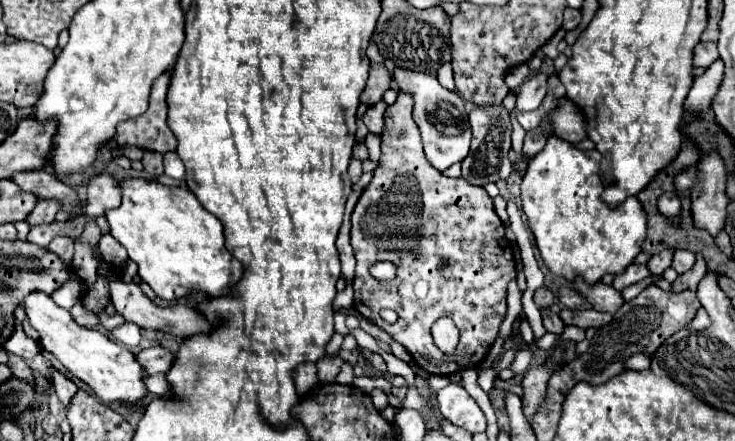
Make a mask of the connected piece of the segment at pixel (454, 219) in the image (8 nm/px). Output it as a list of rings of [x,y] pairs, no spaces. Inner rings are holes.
[[[399,93],[397,101],[393,105],[387,107],[387,113],[385,113],[385,133],[381,135],[381,159],[379,159],[379,167],[375,169],[375,175],[373,175],[373,181],[365,187],[359,203],[355,205],[355,211],[351,215],[351,247],[353,247],[353,253],[355,253],[355,259],[357,259],[357,271],[355,271],[355,279],[353,279],[353,289],[355,289],[355,309],[369,321],[377,323],[377,327],[381,327],[385,333],[389,333],[397,343],[401,343],[411,355],[413,355],[413,363],[417,367],[421,367],[423,371],[431,373],[431,375],[451,375],[451,373],[457,373],[459,369],[465,369],[465,367],[477,367],[481,365],[481,361],[485,359],[487,351],[491,349],[497,333],[499,333],[499,325],[505,317],[505,311],[507,311],[507,291],[497,291],[497,287],[501,285],[509,285],[509,281],[515,277],[515,259],[513,259],[513,249],[509,245],[509,241],[505,239],[505,227],[501,223],[501,219],[497,217],[497,213],[493,211],[493,199],[487,195],[487,191],[483,187],[477,187],[477,185],[471,185],[463,179],[449,179],[445,177],[443,173],[439,173],[435,167],[431,167],[431,163],[425,159],[423,155],[423,147],[421,147],[421,137],[419,137],[419,129],[411,117],[411,97],[405,95],[405,93]],[[377,261],[391,261],[395,267],[397,267],[397,275],[395,279],[391,281],[377,281],[371,277],[369,269],[373,263]],[[379,309],[393,309],[397,311],[399,319],[395,325],[383,325],[383,321],[379,319]],[[439,317],[451,317],[459,329],[459,345],[457,349],[447,355],[443,353],[441,349],[437,349],[437,345],[433,343],[431,339],[431,325],[433,321],[437,321]]]

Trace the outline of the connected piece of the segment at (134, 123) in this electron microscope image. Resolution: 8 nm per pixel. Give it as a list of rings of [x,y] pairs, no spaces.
[[[167,69],[161,77],[151,87],[151,97],[149,97],[149,109],[135,117],[127,119],[117,125],[117,133],[113,141],[119,147],[141,147],[147,151],[157,151],[157,153],[169,153],[175,151],[175,135],[171,133],[167,125],[167,89],[171,81],[171,71]]]

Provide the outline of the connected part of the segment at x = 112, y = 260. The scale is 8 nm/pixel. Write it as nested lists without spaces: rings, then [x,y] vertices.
[[[110,233],[101,236],[98,247],[102,257],[112,266],[117,266],[128,258],[125,248]]]

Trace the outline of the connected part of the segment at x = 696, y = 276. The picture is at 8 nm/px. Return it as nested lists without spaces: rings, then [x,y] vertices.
[[[699,255],[699,257],[697,257],[697,263],[695,263],[687,273],[679,275],[679,279],[675,279],[675,281],[671,283],[671,291],[673,291],[673,293],[681,293],[681,291],[685,291],[685,289],[695,291],[695,289],[697,289],[697,283],[703,279],[705,273],[707,273],[707,265],[705,265],[703,257]]]

